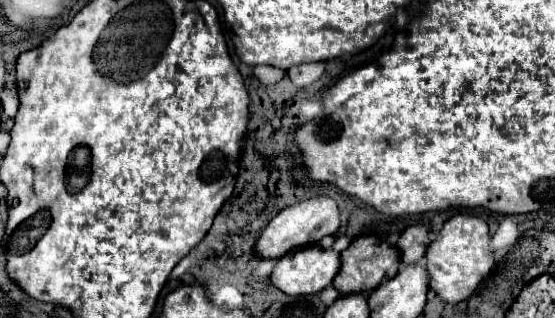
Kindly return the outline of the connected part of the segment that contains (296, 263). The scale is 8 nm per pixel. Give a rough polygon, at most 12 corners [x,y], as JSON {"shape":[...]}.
{"shape":[[311,245],[279,259],[271,283],[287,295],[331,285],[341,255]]}

